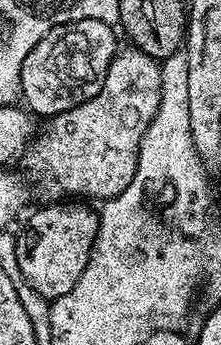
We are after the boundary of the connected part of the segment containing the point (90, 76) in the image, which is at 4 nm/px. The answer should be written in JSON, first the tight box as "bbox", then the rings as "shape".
{"bbox":[20,19,118,117],"shape":[[[83,19],[46,33],[46,37],[30,49],[30,57],[26,57],[22,65],[20,93],[27,110],[36,117],[51,117],[90,101],[90,97],[102,89],[118,50],[112,31],[115,31],[113,24]]]}

